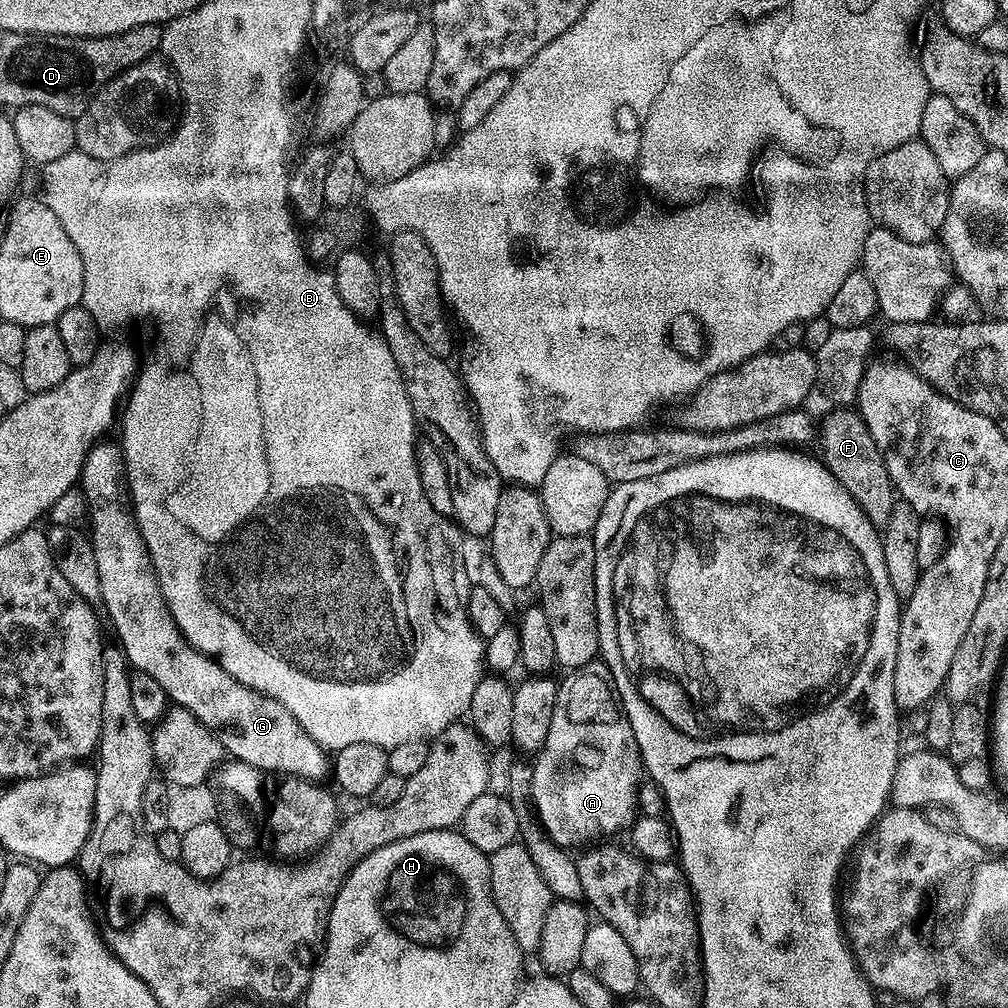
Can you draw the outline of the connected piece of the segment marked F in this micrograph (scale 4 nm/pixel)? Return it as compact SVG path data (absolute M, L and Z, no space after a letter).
M851 407L837 408L825 415L818 428L818 440L820 436L820 458L823 464L834 474L838 482L846 487L847 493L850 494L859 508L870 518L873 525L882 528L889 520L892 508L896 501L892 480L889 478L889 472L886 470L883 451L877 446L876 440L872 439L869 428L866 426L864 419L860 416L859 411Z

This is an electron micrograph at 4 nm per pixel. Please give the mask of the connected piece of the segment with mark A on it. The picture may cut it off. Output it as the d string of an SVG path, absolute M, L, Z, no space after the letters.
M599 659L591 660L586 666L571 669L568 676L563 681L559 681L556 689L556 705L554 706L554 718L550 718L550 734L546 734L546 742L539 752L535 753L536 764L531 765L532 783L530 791L532 793L532 803L534 811L540 817L540 824L544 831L548 833L556 844L565 850L575 849L575 844L587 845L589 842L596 842L599 836L608 836L611 832L616 832L624 823L635 821L638 816L638 793L642 783L642 765L640 762L640 751L638 742L634 738L634 730L630 730L630 722L624 713L624 705L620 703L620 697L616 694L616 686L612 682L610 670Z

